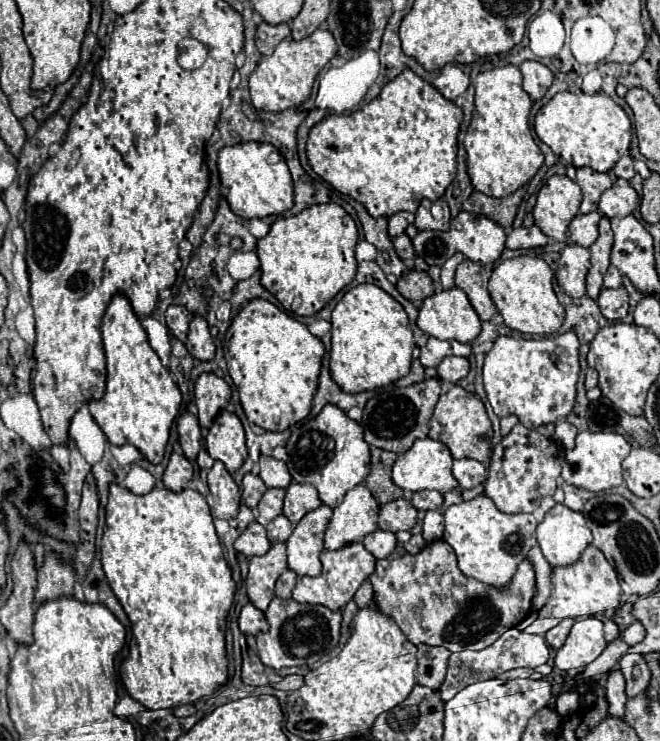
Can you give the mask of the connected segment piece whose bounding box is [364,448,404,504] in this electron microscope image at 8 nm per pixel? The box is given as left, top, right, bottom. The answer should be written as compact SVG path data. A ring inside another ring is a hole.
M372 448L372 472L366 478L366 488L380 504L388 504L404 496L404 490L392 482L392 464L396 462L396 454L380 448Z

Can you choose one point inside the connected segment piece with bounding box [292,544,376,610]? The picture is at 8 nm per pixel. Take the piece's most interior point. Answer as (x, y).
(343, 570)

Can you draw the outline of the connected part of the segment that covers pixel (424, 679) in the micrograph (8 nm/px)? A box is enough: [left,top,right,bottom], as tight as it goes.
[418,644,450,690]

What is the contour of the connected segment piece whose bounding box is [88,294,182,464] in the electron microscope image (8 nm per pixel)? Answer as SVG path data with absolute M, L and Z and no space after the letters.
M116 294L102 318L102 340L106 352L106 390L100 400L90 400L88 410L110 444L134 444L142 456L158 464L170 436L170 426L182 402L180 390L148 344L148 336L126 296Z

